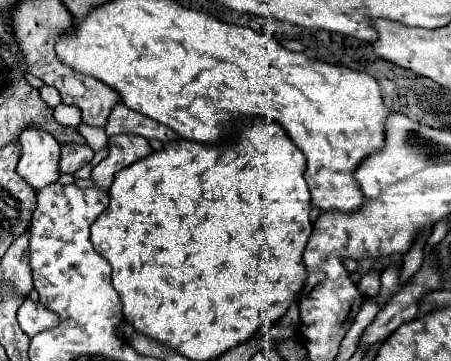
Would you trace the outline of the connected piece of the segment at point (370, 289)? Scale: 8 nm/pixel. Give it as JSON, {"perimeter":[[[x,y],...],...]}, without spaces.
{"perimeter":[[[370,271],[368,275],[362,277],[358,289],[360,289],[360,293],[362,293],[364,297],[374,297],[374,295],[378,295],[378,291],[380,291],[380,275],[378,275],[376,271]]]}

